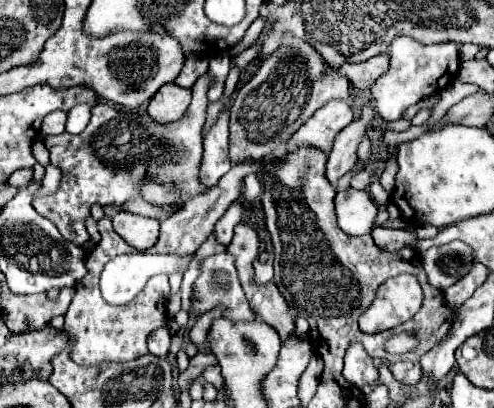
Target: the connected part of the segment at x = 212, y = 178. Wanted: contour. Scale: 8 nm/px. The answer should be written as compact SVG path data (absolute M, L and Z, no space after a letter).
M221 111L215 127L207 133L203 141L203 159L199 169L199 180L207 188L216 185L221 177L231 169L229 159L229 111Z

